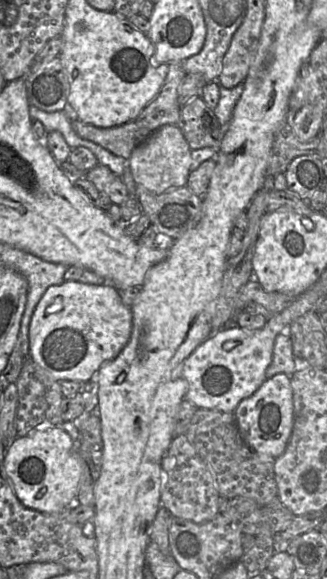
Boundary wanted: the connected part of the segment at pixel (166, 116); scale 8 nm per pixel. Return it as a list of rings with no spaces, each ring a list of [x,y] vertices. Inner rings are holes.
[[[168,63],[168,73],[164,84],[157,96],[142,110],[142,112],[133,120],[110,128],[96,127],[85,124],[80,120],[72,121],[74,131],[86,140],[90,140],[101,147],[107,149],[117,156],[129,159],[133,149],[144,142],[153,132],[166,124],[177,125],[180,121],[181,106],[178,103],[178,87],[185,78],[186,72],[182,63]]]

